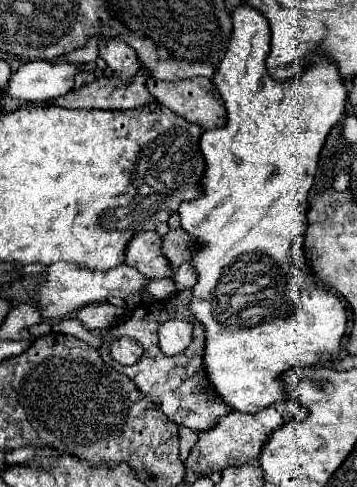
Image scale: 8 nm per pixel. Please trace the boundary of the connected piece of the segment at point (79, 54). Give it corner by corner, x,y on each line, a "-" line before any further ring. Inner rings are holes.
96,36
88,40
86,45
82,48
74,50
65,56
65,62
86,64
95,62
99,56
98,39

